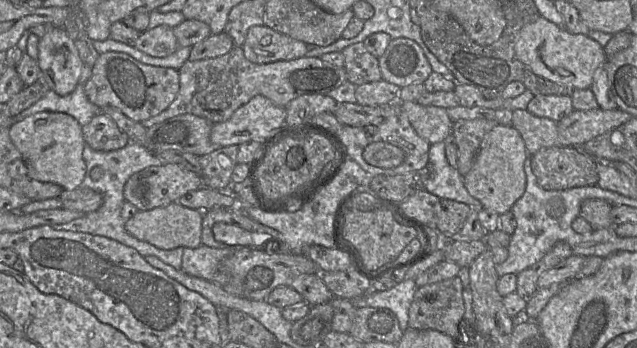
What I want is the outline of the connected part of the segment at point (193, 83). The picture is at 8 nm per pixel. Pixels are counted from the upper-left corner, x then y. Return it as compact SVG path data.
M233 47L228 53L215 58L201 59L197 61L188 60L179 69L180 82L179 92L174 101L160 114L142 121L143 126L151 128L157 123L183 114L193 114L217 124L229 119L233 113L242 105L249 102L254 96L262 95L273 104L286 108L294 99L311 94L328 94L347 81L344 67L337 67L324 62L320 57L301 57L289 61L276 61L266 64L257 64L249 61L242 47Z

